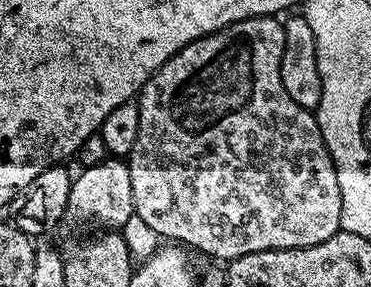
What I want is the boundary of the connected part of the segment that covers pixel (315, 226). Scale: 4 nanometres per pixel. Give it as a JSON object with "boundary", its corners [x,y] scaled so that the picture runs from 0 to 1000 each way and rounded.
{"boundary":[[[741,56],[636,73],[628,87],[561,115],[491,164],[458,209],[437,220],[418,261],[377,307],[372,484],[361,498],[361,526],[345,533],[340,557],[350,596],[350,655],[361,666],[364,746],[380,753],[385,774],[410,791],[431,833],[456,826],[456,843],[482,847],[509,871],[542,868],[563,902],[580,902],[593,882],[636,882],[650,895],[695,875],[822,868],[879,847],[879,833],[919,808],[922,666],[911,652],[906,585],[868,484],[849,390],[803,373],[803,359],[771,331],[771,303],[760,303],[755,223],[763,160],[765,91]]]}

